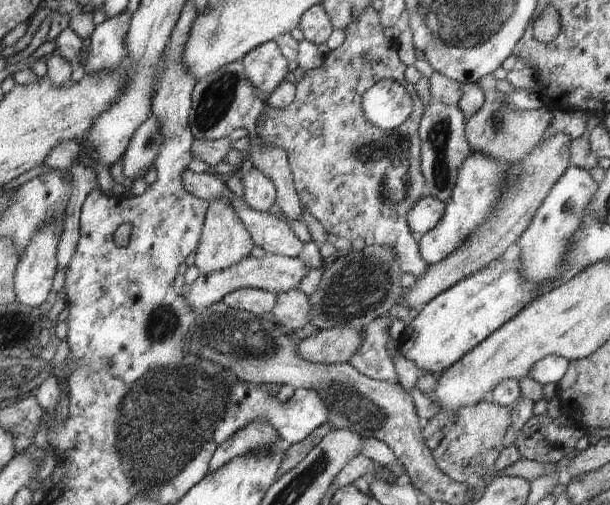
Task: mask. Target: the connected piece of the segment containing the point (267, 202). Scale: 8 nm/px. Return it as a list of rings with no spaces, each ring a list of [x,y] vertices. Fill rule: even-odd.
[[[246,165],[246,172],[241,174],[244,199],[247,205],[259,212],[269,212],[276,203],[276,189],[273,182],[258,169]]]

